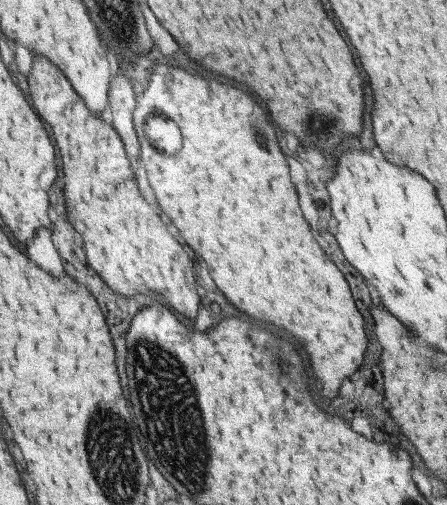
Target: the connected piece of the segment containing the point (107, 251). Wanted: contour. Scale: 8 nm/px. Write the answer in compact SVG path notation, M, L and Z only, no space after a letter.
M34 56L34 66L28 78L28 90L32 108L36 114L50 124L52 138L56 138L56 146L61 150L62 172L64 172L64 200L69 223L74 230L84 238L85 262L103 278L108 288L115 290L120 296L136 296L136 294L160 294L170 311L185 316L188 320L195 320L201 304L200 296L196 291L199 279L195 276L194 258L188 248L182 246L180 238L171 228L168 220L160 218L158 212L144 201L138 184L132 178L130 164L124 148L124 143L112 128L109 115L106 113L106 122L88 112L86 103L80 100L80 95L72 88L62 71L42 56Z

